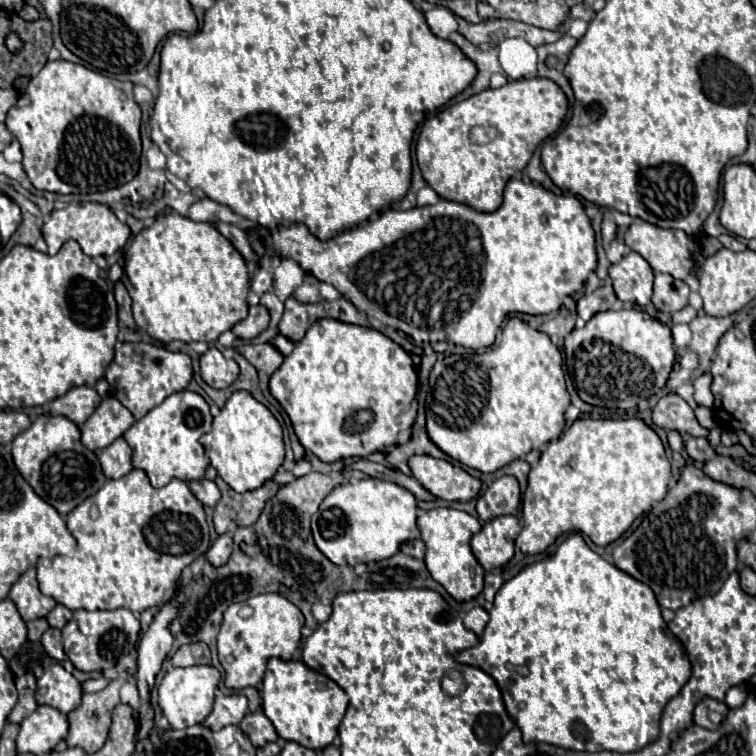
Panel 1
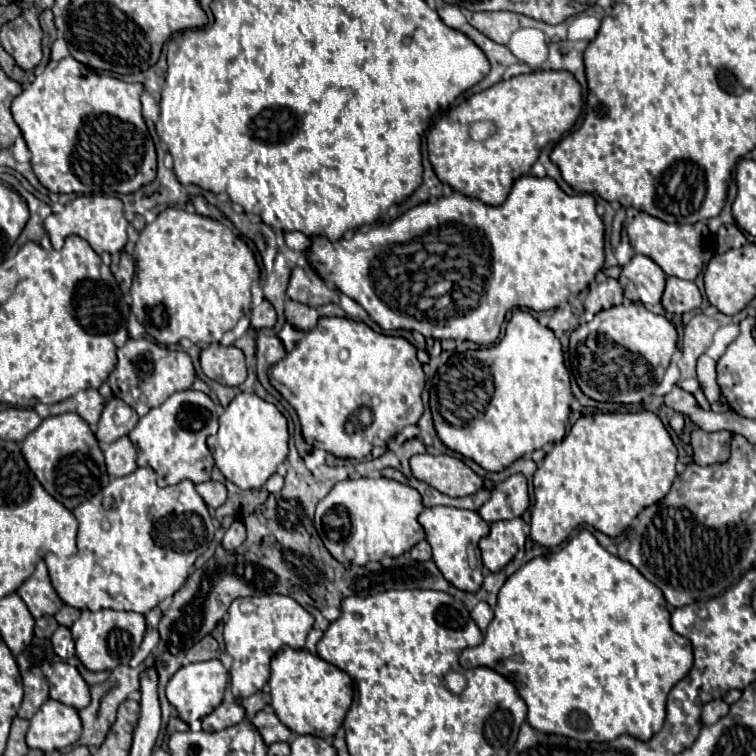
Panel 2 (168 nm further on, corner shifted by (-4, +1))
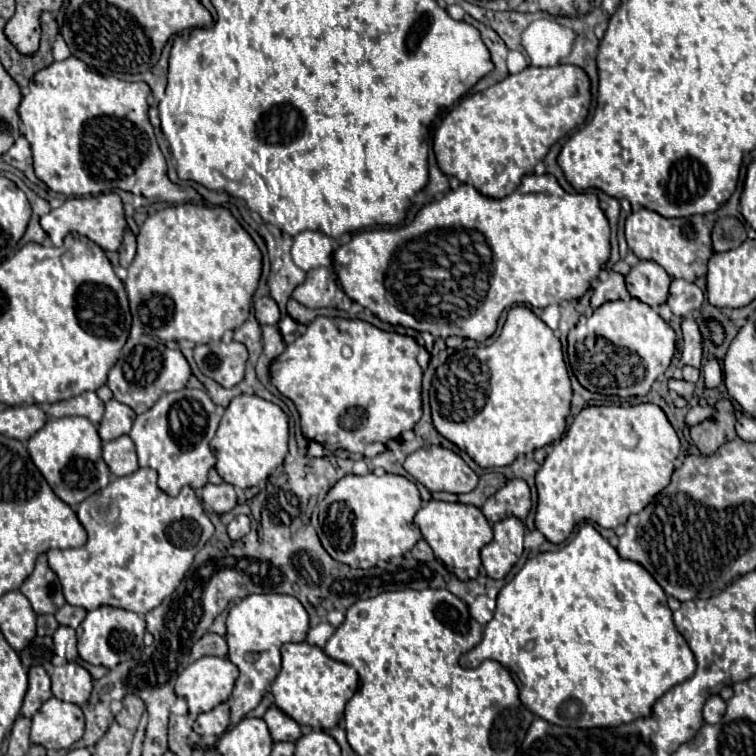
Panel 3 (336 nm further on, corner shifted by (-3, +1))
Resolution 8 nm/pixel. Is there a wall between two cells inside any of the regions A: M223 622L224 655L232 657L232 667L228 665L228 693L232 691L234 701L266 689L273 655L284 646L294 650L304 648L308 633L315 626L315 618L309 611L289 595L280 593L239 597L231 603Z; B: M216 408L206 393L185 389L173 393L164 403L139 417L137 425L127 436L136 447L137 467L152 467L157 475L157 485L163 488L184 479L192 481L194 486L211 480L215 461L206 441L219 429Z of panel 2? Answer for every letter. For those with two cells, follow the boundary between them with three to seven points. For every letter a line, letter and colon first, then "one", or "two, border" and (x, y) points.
A: one
B: one

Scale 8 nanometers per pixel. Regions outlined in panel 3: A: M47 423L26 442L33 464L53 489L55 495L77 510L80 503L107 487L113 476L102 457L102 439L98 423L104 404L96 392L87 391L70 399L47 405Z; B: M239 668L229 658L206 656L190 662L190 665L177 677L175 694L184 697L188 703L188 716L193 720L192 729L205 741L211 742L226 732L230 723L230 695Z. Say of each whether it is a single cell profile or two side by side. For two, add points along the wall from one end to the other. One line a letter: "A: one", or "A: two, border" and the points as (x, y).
A: two, border (49, 417), (80, 415), (96, 427)
B: two, border (228, 701), (225, 700), (209, 710), (200, 712), (192, 719)

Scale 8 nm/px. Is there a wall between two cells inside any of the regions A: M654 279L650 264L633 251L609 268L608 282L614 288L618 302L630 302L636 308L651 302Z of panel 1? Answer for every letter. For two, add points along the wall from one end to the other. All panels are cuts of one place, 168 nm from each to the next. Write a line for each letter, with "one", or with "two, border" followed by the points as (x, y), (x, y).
A: one

